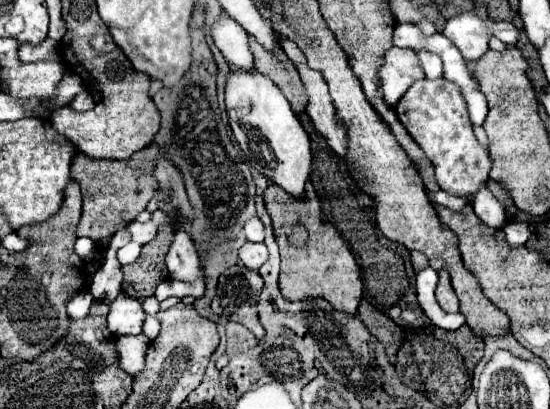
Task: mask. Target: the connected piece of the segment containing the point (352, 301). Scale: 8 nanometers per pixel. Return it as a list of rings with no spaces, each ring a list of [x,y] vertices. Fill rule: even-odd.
[[[306,182],[306,192],[304,200],[302,198],[288,198],[284,206],[266,206],[268,214],[272,216],[272,226],[274,226],[274,236],[280,246],[280,258],[282,258],[282,270],[280,270],[280,292],[286,300],[304,300],[304,298],[324,298],[332,304],[332,308],[356,314],[358,302],[362,298],[362,280],[358,266],[354,262],[352,252],[348,246],[344,246],[344,240],[336,232],[332,224],[328,224],[320,200],[312,188],[312,182]],[[294,222],[300,222],[308,228],[308,240],[302,248],[294,248],[288,238],[290,226]]]

